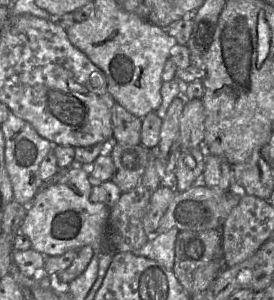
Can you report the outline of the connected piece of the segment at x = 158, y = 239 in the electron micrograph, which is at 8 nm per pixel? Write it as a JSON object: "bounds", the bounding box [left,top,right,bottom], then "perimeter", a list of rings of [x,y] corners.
{"bounds":[134,228,179,270],"perimeter":[[[172,228],[164,233],[157,233],[150,237],[140,249],[134,251],[137,256],[154,260],[168,270],[172,270],[175,259],[175,241],[179,230]]]}

